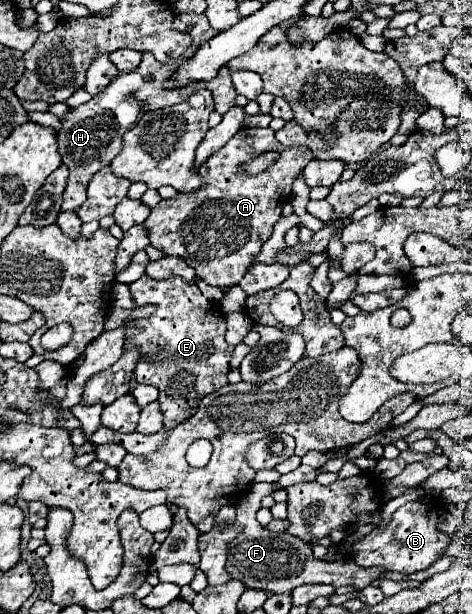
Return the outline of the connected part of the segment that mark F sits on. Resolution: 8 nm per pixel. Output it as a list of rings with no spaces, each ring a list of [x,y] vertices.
[[[254,482],[238,502],[236,510],[236,522],[242,524],[242,534],[230,542],[228,548],[228,562],[226,570],[240,580],[246,588],[258,588],[266,590],[270,594],[282,594],[290,592],[296,586],[320,582],[320,584],[332,584],[332,586],[354,586],[356,590],[364,590],[368,584],[372,584],[376,578],[380,578],[386,570],[382,568],[360,568],[352,560],[336,560],[336,562],[324,562],[316,560],[312,554],[312,546],[296,536],[272,536],[270,530],[262,528],[254,518],[260,510],[260,500],[264,496],[270,496],[274,492],[274,484],[266,482]]]

